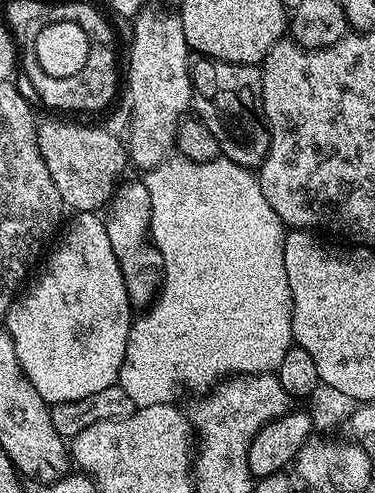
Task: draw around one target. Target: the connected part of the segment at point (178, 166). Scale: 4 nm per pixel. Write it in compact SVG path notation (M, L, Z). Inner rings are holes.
M173 154L159 166L148 169L143 176L147 191L151 194L151 220L149 235L151 243L162 256L164 264L163 279L156 299L149 304L144 314L138 315L129 328L129 341L123 358L119 387L127 394L130 404L137 408L146 408L156 404L171 404L178 398L177 384L190 388L197 394L210 391L222 378L231 376L257 376L260 372L273 372L283 362L283 354L294 347L293 343L293 299L291 286L287 282L287 266L283 266L283 242L286 225L281 223L279 214L271 210L267 198L263 198L261 181L250 169L218 158L211 162L191 162L187 158Z

